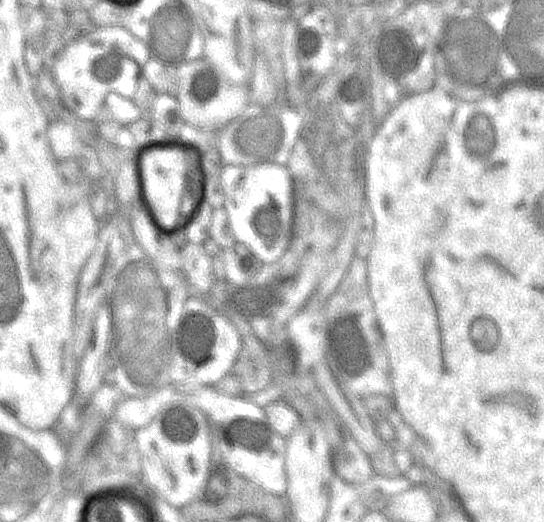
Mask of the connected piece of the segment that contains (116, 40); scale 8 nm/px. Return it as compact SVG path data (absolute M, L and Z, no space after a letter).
M97 26L94 31L67 45L59 53L53 61L51 74L64 97L65 107L81 119L95 121L109 93L115 92L126 97L135 94L138 77L142 75L141 69L150 59L150 53L141 40L122 26Z

